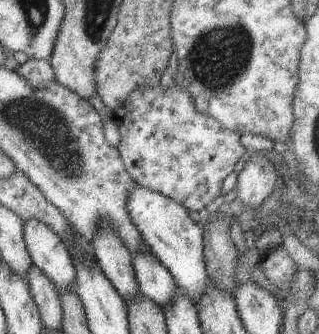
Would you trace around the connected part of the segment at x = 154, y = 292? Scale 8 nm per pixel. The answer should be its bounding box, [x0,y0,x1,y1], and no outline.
[130,252,178,308]

